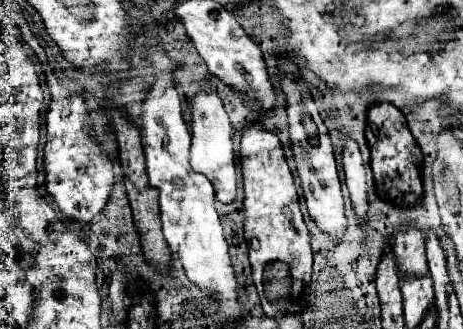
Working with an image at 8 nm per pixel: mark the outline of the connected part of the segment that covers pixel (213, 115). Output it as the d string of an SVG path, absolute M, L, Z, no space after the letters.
M199 92L193 98L193 122L191 122L191 166L205 174L215 188L215 196L223 204L233 204L237 196L237 170L235 148L231 140L231 122L223 108L221 98L215 92Z

